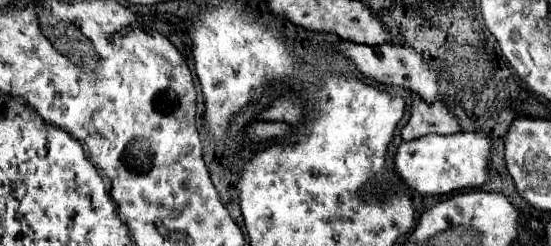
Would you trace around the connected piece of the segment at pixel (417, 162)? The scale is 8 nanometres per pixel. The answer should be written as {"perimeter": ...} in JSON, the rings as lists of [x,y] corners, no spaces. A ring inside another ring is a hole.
{"perimeter":[[[454,133],[454,135],[428,135],[416,141],[402,141],[394,157],[394,167],[396,173],[404,179],[404,183],[408,183],[408,187],[416,189],[422,195],[444,195],[458,189],[476,189],[488,181],[490,139],[484,133],[476,133],[476,135]]]}

